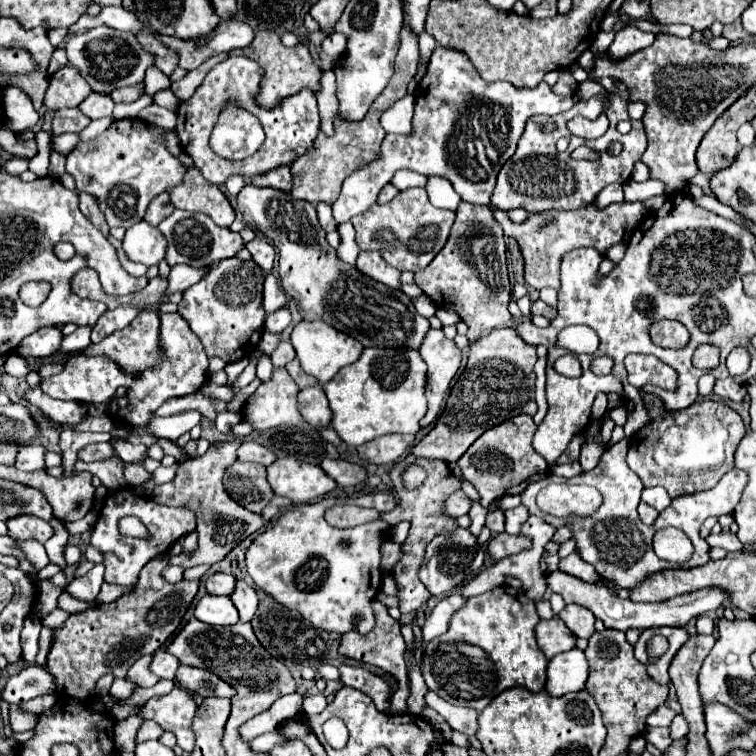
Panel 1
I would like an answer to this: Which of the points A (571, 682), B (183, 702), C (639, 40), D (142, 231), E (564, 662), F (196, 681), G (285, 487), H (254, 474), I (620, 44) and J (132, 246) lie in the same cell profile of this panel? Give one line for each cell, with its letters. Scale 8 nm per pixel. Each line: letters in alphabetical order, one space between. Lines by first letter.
A E
B
C I
D J
F
G
H

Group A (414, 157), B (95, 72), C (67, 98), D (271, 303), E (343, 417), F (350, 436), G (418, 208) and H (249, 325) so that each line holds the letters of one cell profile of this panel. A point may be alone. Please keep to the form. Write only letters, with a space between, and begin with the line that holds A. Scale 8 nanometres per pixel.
A
B
C
D
E F
G
H

